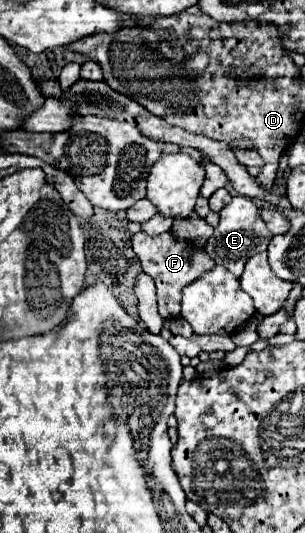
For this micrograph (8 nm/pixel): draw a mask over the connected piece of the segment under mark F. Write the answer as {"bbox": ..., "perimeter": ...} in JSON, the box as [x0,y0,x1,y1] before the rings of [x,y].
{"bbox":[132,232,214,318],"perimeter":[[[138,232],[132,236],[132,250],[136,258],[142,264],[142,270],[154,278],[156,282],[156,300],[158,300],[158,314],[162,318],[176,318],[180,316],[180,300],[182,300],[182,288],[198,280],[202,274],[214,268],[212,258],[204,250],[196,250],[190,242],[176,242],[170,232],[148,236],[144,232]]]}

